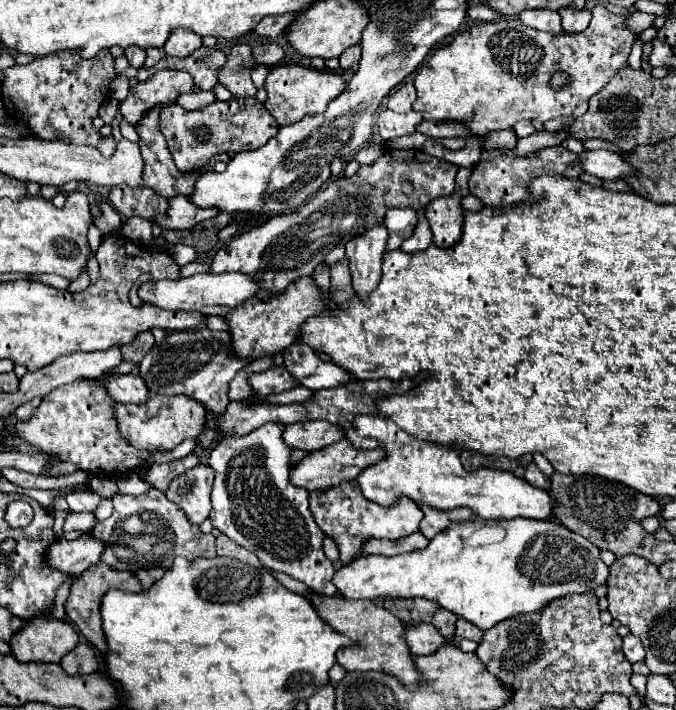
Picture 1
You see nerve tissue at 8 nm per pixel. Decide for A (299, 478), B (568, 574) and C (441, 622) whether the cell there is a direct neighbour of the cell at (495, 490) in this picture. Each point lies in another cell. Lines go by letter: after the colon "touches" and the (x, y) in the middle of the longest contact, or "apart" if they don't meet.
A: touches (371, 464)
B: touches (514, 517)
C: apart

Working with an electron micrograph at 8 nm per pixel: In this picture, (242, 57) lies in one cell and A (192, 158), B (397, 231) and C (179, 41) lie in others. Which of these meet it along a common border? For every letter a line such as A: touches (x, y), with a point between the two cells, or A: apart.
A: touches (243, 96)
B: apart
C: apart

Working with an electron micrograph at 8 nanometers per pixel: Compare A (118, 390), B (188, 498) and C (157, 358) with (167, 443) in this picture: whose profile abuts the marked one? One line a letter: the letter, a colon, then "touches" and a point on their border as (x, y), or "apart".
A: touches (133, 403)
B: apart
C: touches (179, 396)

